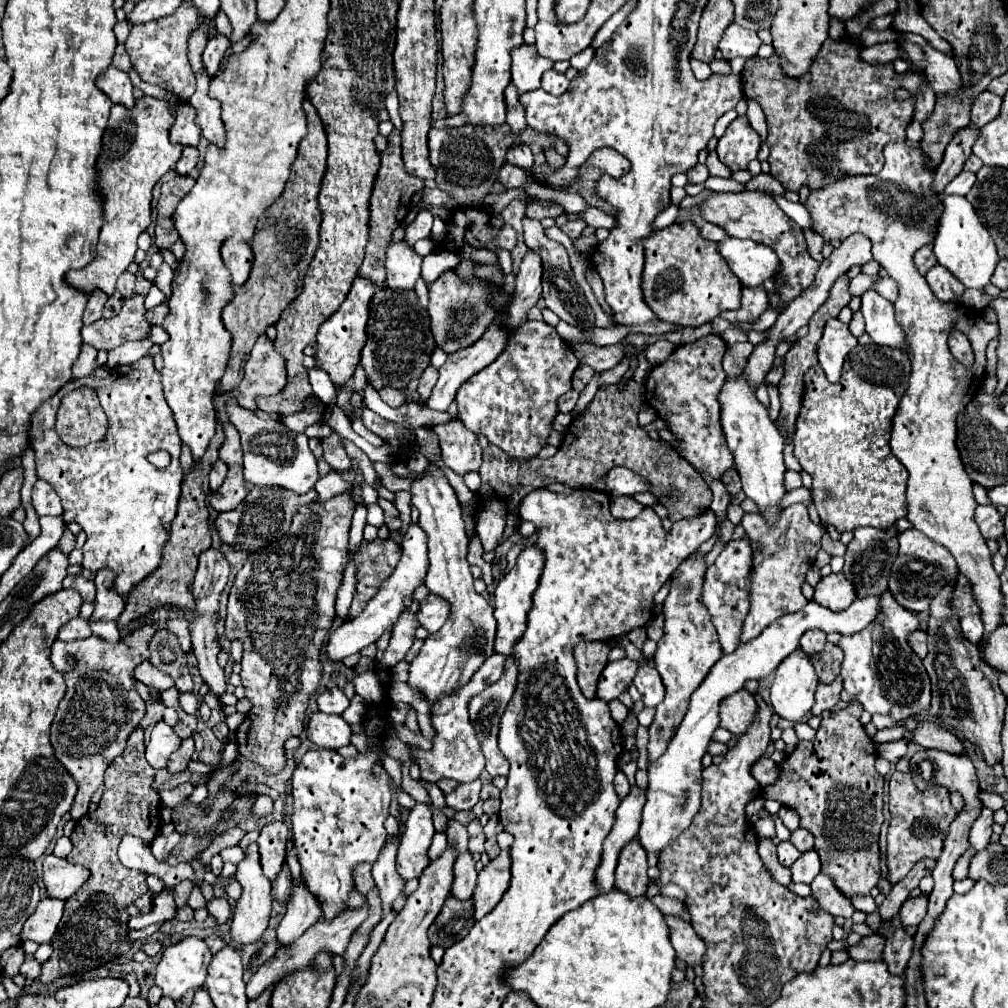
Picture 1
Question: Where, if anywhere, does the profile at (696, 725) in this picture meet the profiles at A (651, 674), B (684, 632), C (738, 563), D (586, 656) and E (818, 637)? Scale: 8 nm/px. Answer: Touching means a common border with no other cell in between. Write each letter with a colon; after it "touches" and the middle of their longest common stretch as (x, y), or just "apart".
A: apart
B: touches (687, 710)
C: touches (733, 651)
D: apart
E: touches (807, 631)

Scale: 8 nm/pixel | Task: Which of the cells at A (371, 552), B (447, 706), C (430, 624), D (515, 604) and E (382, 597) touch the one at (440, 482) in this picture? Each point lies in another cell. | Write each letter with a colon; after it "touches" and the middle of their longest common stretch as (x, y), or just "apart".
A: apart
B: touches (464, 684)
C: touches (447, 615)
D: touches (496, 626)
E: touches (427, 550)

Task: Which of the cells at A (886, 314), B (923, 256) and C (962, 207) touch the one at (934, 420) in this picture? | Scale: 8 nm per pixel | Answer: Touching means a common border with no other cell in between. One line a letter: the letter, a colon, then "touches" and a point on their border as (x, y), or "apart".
A: touches (903, 329)
B: touches (915, 263)
C: touches (939, 219)

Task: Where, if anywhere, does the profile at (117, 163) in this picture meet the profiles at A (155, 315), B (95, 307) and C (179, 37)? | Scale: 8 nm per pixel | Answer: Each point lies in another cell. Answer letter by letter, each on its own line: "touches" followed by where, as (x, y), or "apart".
A: apart
B: touches (100, 290)
C: touches (176, 94)

